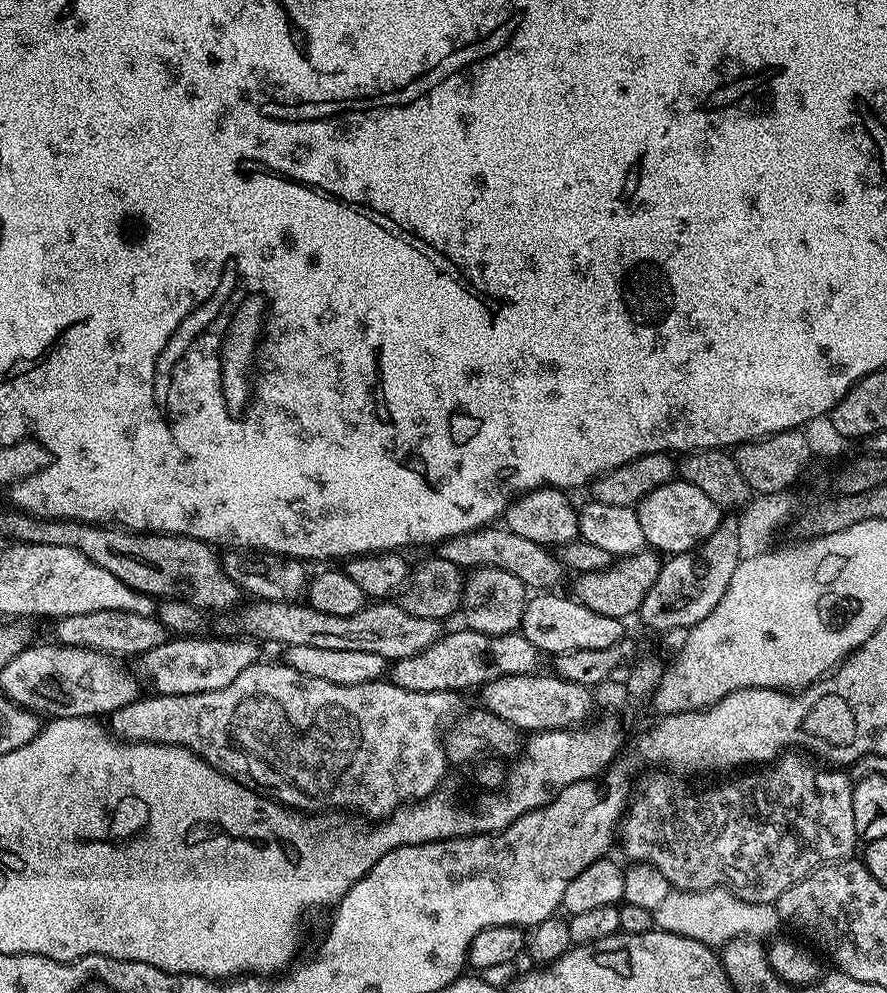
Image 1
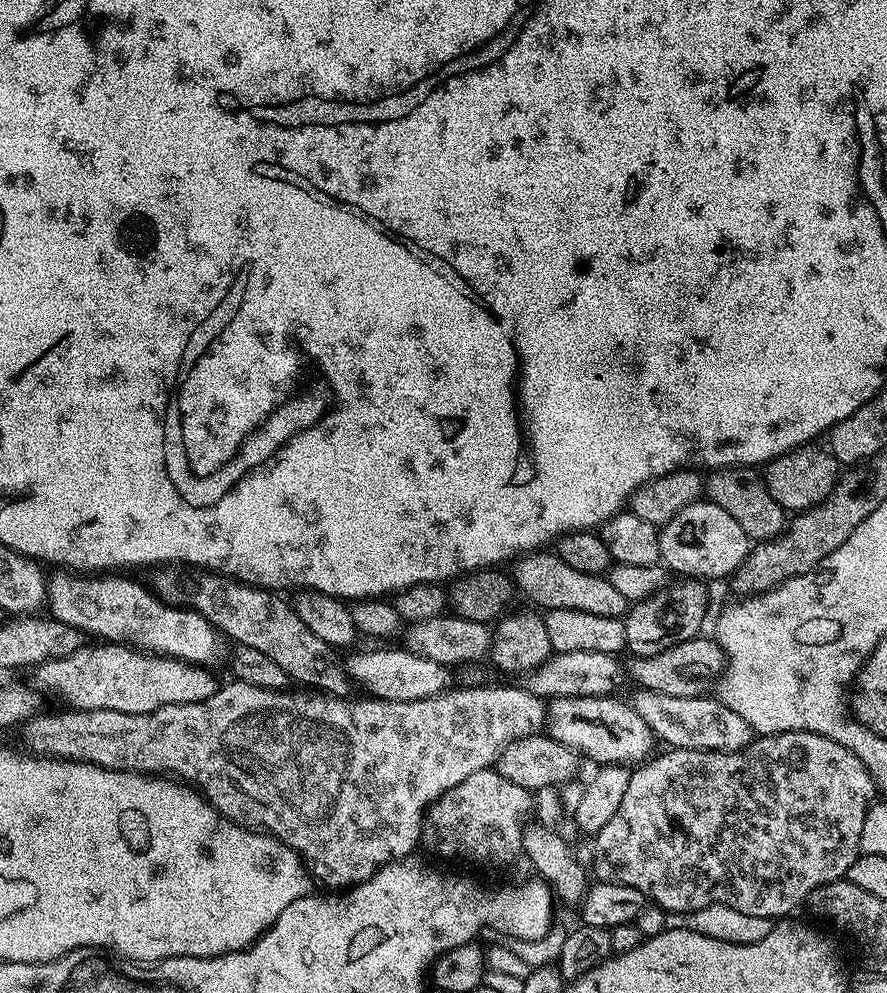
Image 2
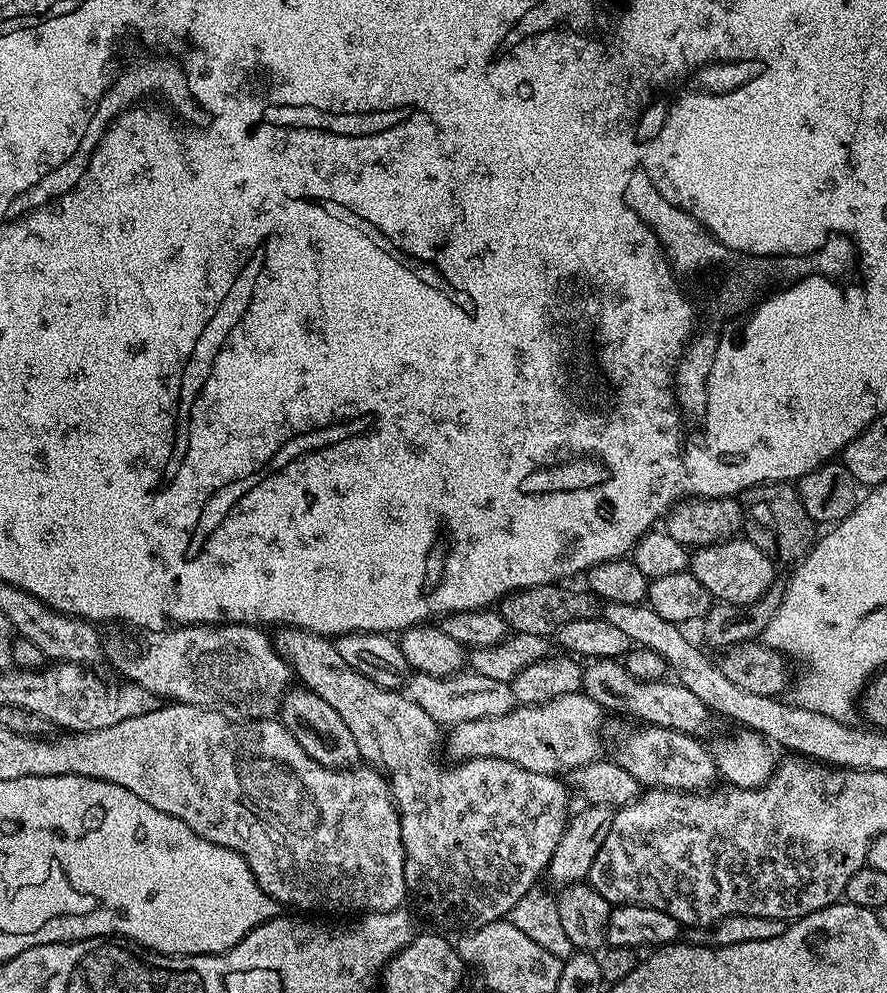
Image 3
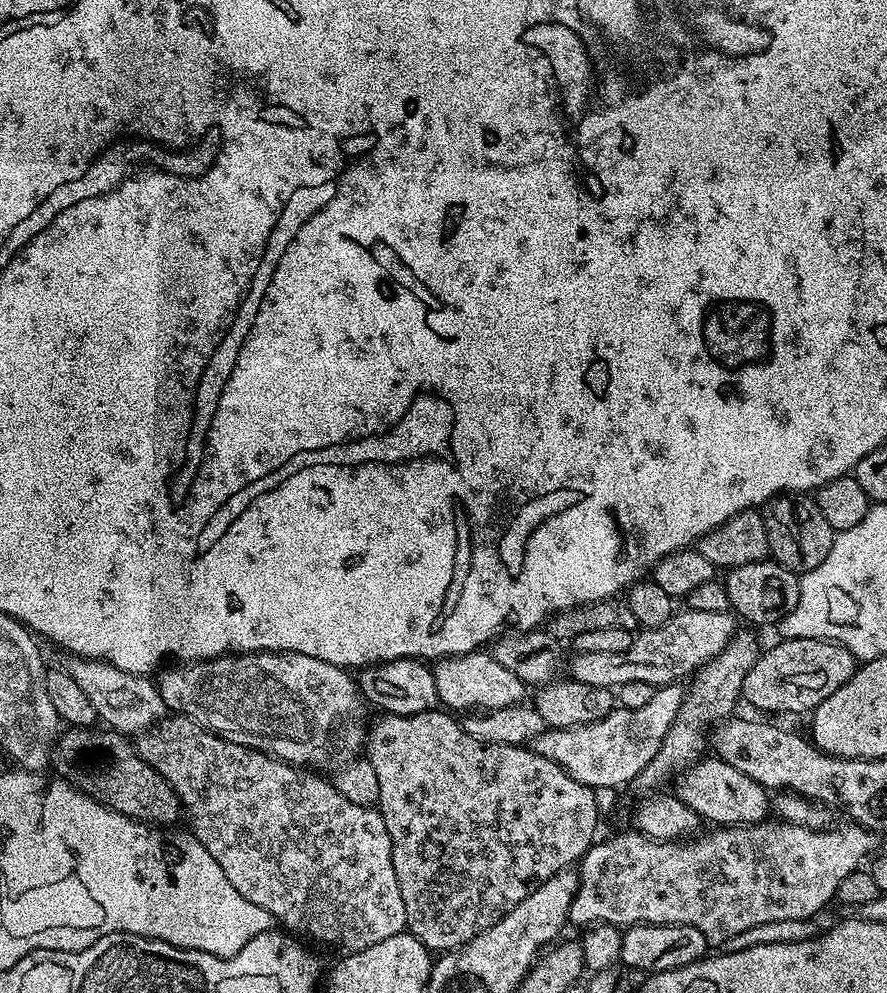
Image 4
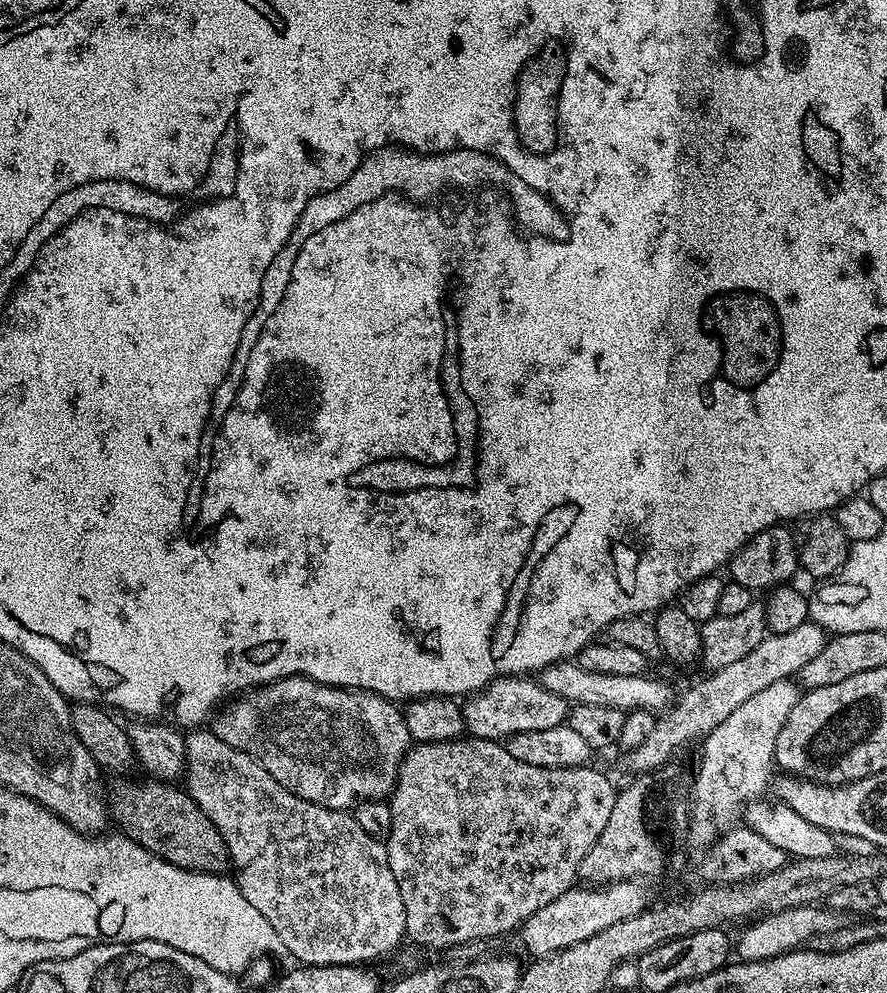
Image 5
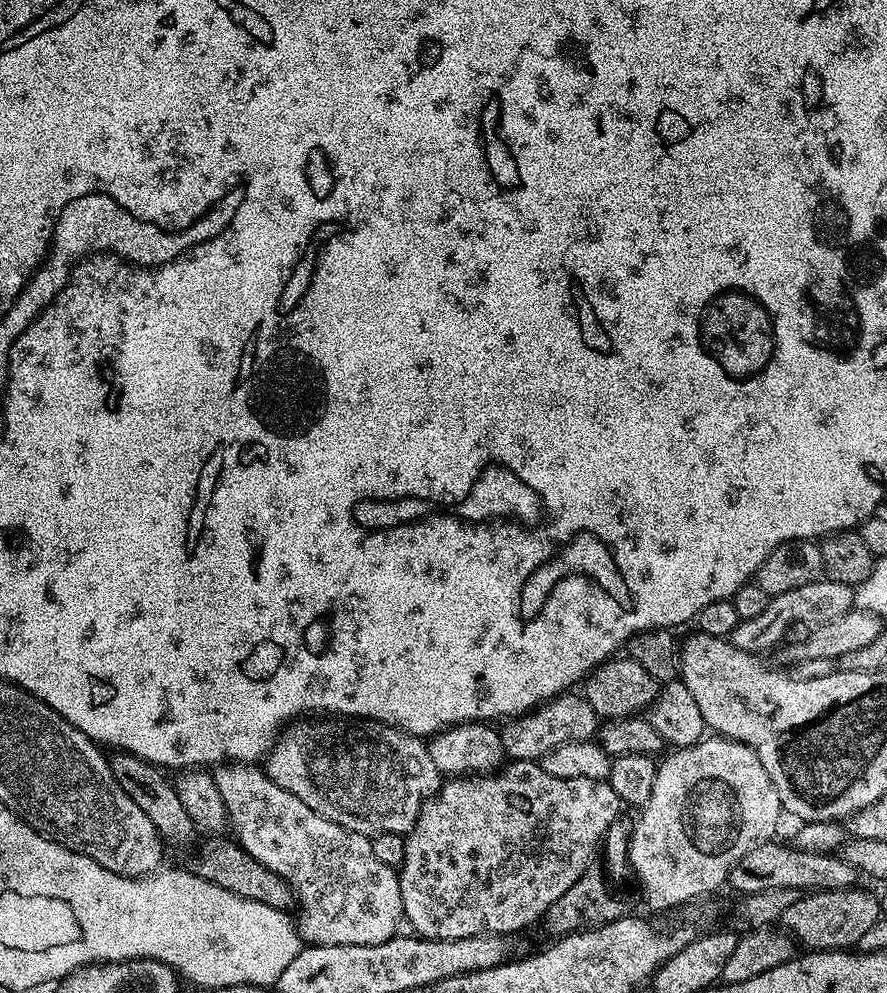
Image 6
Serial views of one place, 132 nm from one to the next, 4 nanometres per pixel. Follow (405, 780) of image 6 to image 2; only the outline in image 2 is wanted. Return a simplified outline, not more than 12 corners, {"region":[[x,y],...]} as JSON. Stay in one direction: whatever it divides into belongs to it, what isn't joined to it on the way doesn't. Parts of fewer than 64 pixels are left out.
{"region":[[57,571],[47,611],[89,637],[215,669],[221,633],[124,574]]}

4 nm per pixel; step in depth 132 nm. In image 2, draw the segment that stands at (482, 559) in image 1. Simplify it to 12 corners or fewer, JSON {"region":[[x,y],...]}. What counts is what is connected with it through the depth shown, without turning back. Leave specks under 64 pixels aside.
{"region":[[552,550],[511,565],[540,610],[621,618],[630,601],[607,575],[582,574]]}

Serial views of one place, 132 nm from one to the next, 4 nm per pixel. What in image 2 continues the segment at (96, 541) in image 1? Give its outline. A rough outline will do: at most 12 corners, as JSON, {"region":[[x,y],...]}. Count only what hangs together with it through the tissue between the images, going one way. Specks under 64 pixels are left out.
{"region":[[164,566],[151,591],[191,608],[289,681],[329,696],[345,665],[283,595]]}

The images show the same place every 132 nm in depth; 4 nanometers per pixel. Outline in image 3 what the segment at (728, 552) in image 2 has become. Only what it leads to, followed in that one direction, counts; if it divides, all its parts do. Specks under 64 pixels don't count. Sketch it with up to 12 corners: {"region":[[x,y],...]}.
{"region":[[746,538],[697,549],[692,576],[713,599],[755,604],[775,561]]}

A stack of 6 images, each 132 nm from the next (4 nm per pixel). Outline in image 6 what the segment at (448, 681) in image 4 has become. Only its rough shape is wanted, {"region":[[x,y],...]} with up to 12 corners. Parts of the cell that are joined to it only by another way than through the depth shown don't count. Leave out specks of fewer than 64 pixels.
{"region":[[561,694],[498,728],[505,757],[535,760],[592,740],[596,711]]}

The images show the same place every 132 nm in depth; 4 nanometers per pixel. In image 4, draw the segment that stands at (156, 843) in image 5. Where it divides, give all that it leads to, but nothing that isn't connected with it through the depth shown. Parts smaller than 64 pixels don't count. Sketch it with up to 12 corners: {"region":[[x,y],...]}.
{"region":[[69,727],[50,768],[132,820],[181,819],[170,782],[133,741]]}

